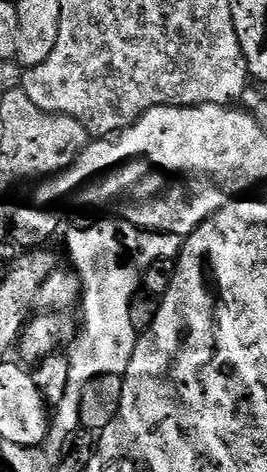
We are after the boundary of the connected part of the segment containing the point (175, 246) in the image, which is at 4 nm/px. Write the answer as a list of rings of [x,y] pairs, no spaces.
[[[120,218],[103,220],[92,228],[75,228],[68,234],[67,260],[79,278],[83,325],[79,328],[75,345],[69,349],[69,386],[65,398],[54,405],[50,417],[45,443],[48,453],[62,453],[68,447],[67,439],[75,431],[80,431],[81,394],[85,394],[85,388],[102,376],[123,376],[126,373],[137,339],[133,322],[129,322],[131,300],[140,291],[146,272],[160,262],[174,261],[183,248],[183,242],[182,236],[149,232]]]

